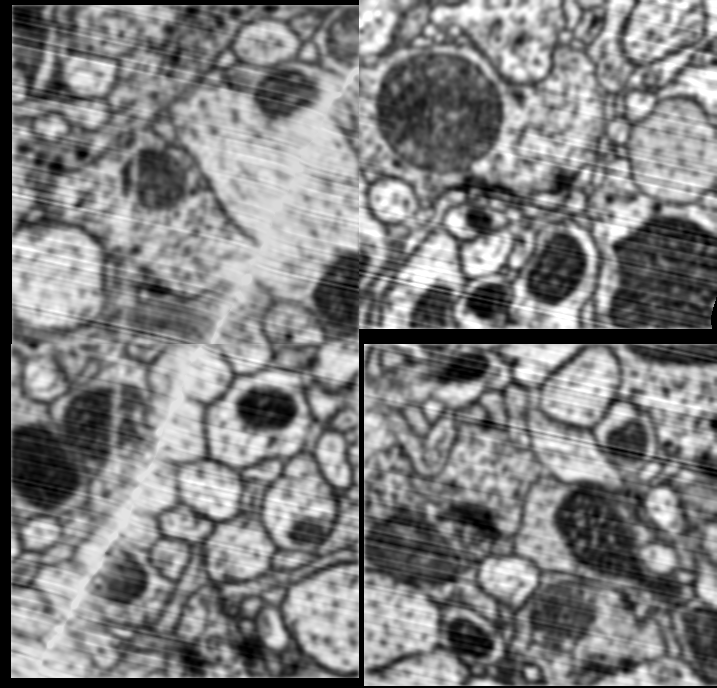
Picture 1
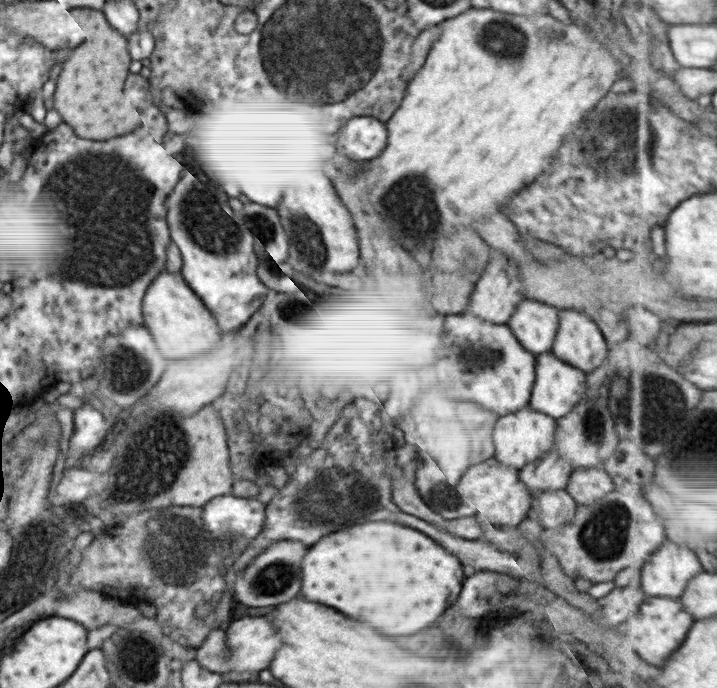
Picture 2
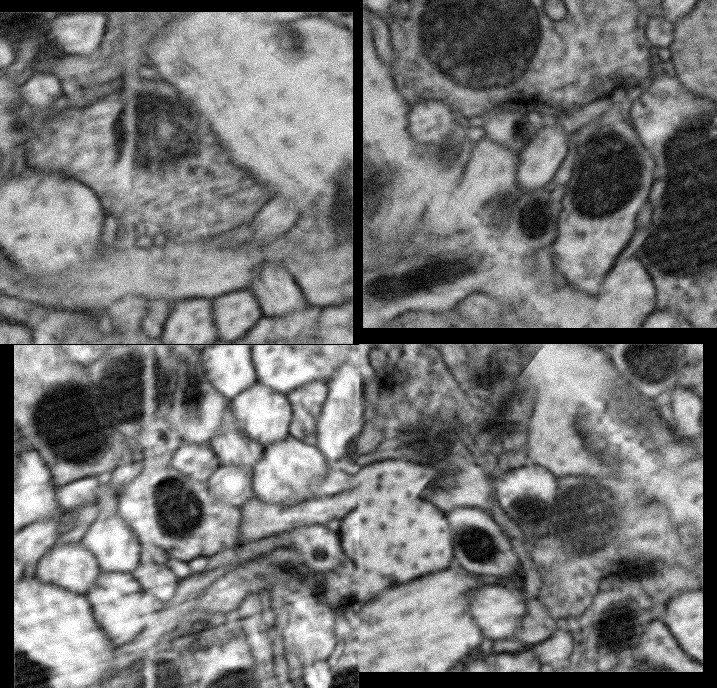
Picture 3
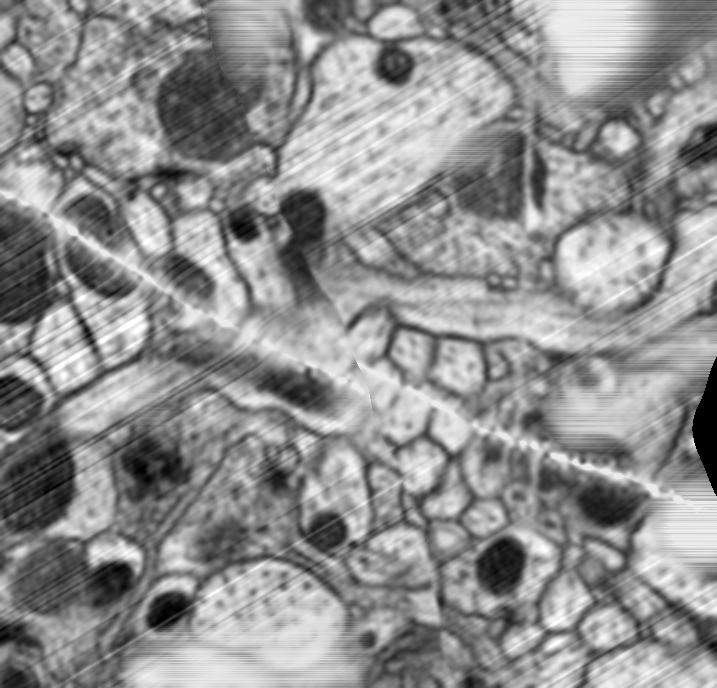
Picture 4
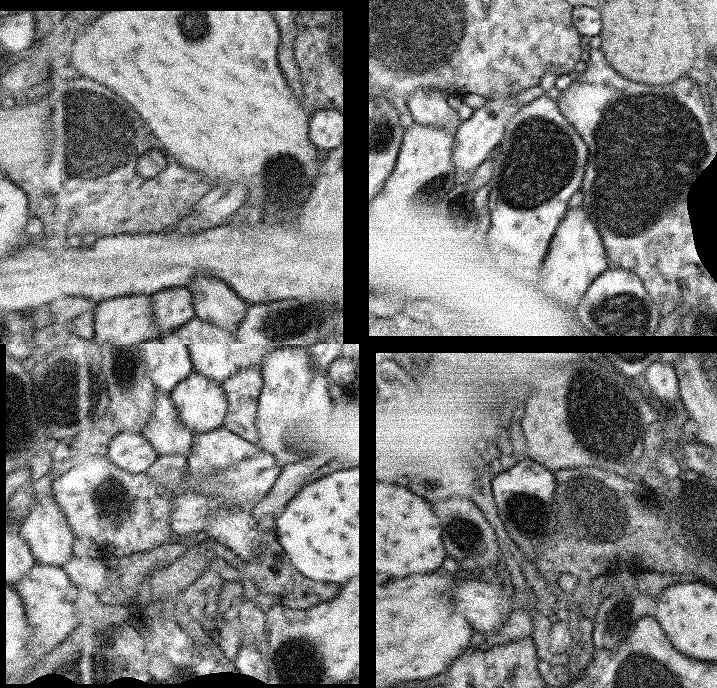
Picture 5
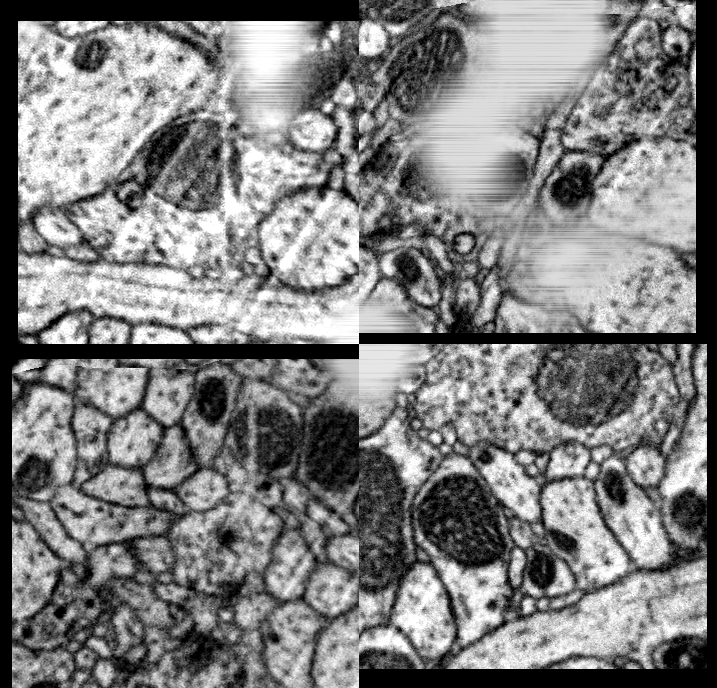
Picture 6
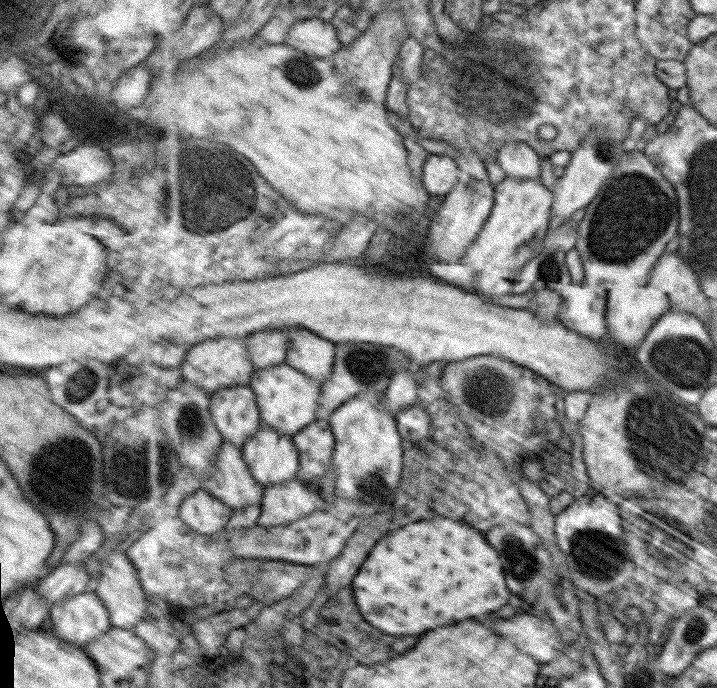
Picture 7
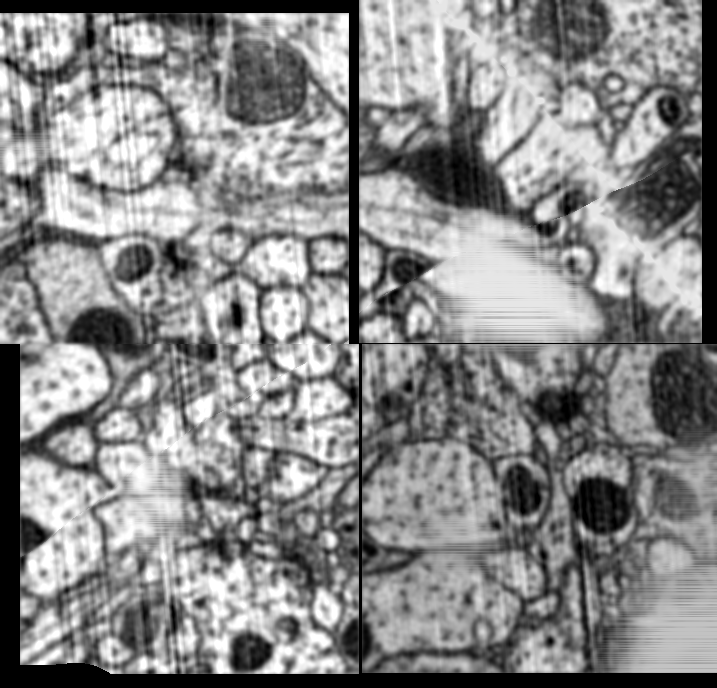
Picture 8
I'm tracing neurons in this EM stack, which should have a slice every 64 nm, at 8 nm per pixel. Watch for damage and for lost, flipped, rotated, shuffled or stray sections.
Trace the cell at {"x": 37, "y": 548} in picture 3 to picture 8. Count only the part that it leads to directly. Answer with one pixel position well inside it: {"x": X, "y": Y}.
{"x": 120, "y": 425}

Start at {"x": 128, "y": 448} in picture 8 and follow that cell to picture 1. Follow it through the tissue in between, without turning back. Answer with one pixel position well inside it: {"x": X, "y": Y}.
{"x": 22, "y": 610}

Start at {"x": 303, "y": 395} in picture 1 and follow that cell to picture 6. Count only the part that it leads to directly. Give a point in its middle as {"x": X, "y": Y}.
{"x": 114, "y": 382}

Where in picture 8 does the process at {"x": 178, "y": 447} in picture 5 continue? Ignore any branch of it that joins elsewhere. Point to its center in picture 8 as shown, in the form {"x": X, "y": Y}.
{"x": 292, "y": 347}

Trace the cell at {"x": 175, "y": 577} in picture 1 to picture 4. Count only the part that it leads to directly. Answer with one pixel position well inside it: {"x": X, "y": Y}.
{"x": 444, "y": 540}

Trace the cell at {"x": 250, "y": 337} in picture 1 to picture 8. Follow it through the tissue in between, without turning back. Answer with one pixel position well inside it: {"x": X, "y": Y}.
{"x": 363, "y": 260}

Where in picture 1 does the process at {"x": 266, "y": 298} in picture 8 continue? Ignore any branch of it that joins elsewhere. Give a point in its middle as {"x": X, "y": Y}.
{"x": 178, "y": 434}

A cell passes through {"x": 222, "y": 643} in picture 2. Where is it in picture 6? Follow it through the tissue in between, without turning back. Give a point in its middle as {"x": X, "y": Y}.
{"x": 519, "y": 283}

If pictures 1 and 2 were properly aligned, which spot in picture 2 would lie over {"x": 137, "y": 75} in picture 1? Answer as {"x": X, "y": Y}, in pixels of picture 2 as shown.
{"x": 649, "y": 40}

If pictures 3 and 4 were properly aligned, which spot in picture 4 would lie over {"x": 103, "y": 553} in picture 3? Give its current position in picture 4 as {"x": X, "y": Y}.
{"x": 574, "y": 616}

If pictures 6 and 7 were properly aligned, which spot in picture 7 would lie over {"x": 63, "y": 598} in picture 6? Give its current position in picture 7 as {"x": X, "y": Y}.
{"x": 350, "y": 615}

